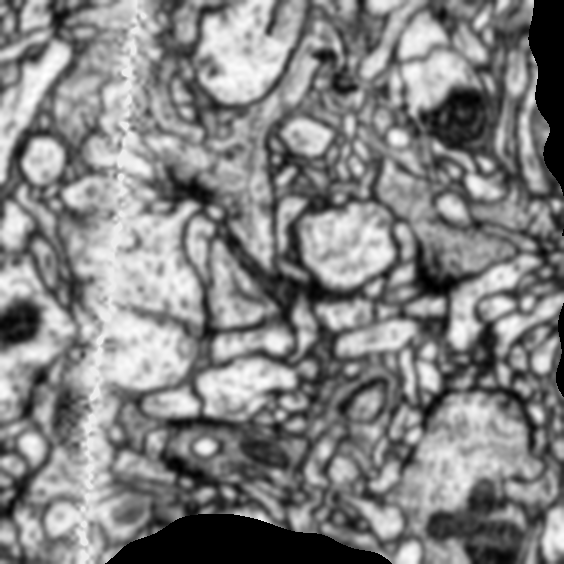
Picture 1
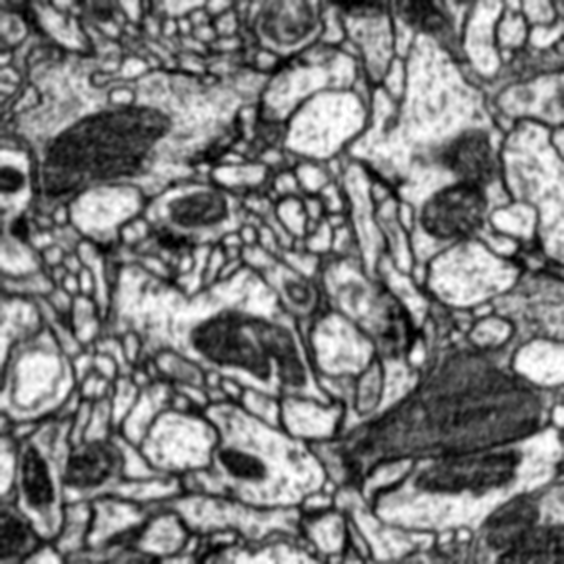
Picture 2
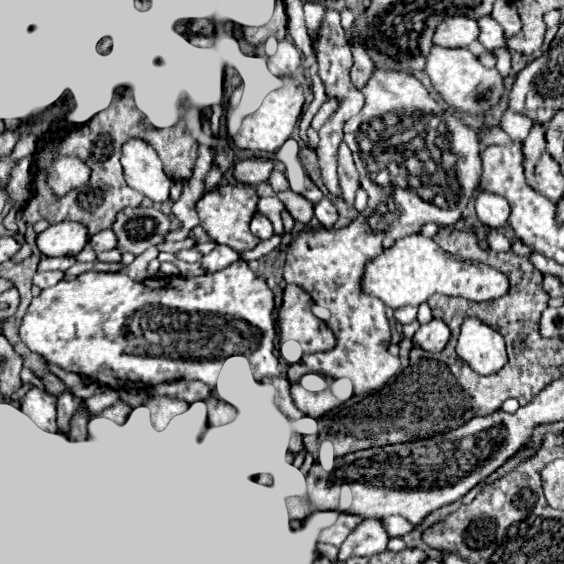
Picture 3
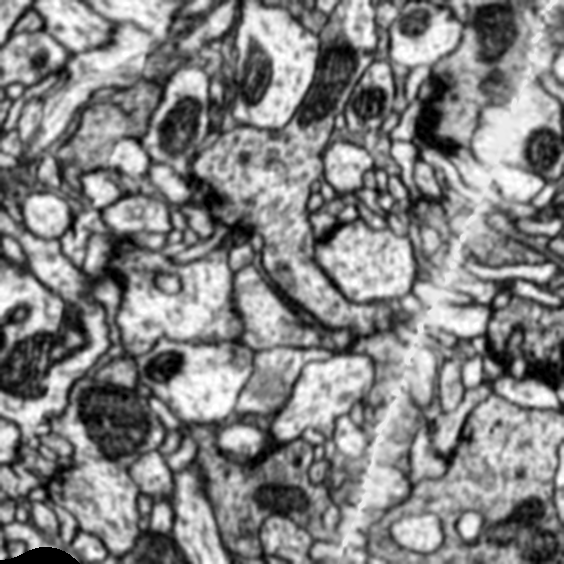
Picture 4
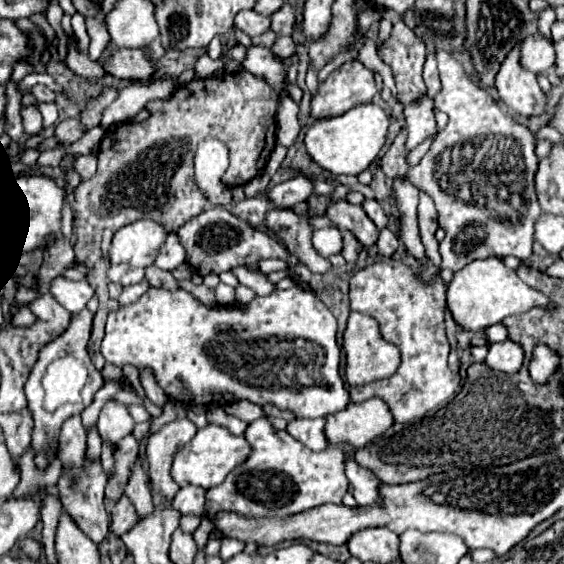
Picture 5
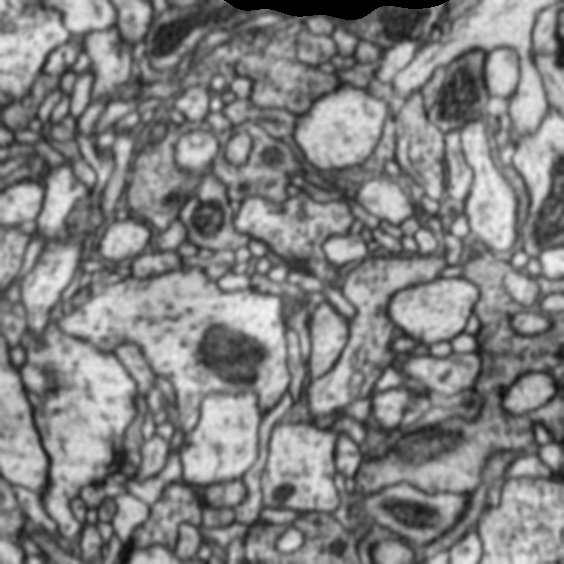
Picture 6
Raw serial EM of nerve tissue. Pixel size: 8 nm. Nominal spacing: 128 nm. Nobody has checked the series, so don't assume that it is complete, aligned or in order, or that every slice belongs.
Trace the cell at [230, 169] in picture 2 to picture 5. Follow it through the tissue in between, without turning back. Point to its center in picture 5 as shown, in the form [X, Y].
[300, 189]

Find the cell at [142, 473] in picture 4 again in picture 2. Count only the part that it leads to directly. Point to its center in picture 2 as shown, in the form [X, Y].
[163, 540]

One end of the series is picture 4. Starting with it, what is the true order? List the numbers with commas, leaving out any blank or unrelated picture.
4, 1, 6, 3, 5, 2

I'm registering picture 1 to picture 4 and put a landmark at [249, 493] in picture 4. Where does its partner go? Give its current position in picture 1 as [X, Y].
[207, 437]

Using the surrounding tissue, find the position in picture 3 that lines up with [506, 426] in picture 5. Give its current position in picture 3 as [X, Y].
[445, 401]

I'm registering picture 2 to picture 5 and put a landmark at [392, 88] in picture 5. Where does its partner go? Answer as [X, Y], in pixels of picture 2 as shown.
[366, 70]

